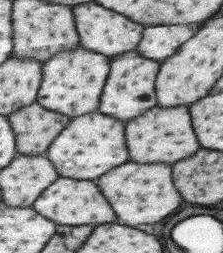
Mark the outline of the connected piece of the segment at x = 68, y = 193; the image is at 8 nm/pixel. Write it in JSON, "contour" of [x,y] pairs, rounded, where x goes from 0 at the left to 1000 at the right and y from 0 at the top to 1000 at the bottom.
{"contour":[[[274,700],[215,739],[166,787],[148,818],[206,854],[206,866],[242,874],[256,889],[466,889],[520,877],[520,834],[502,806],[484,802],[471,771],[457,771],[453,743],[422,731],[413,708],[314,708]]]}

